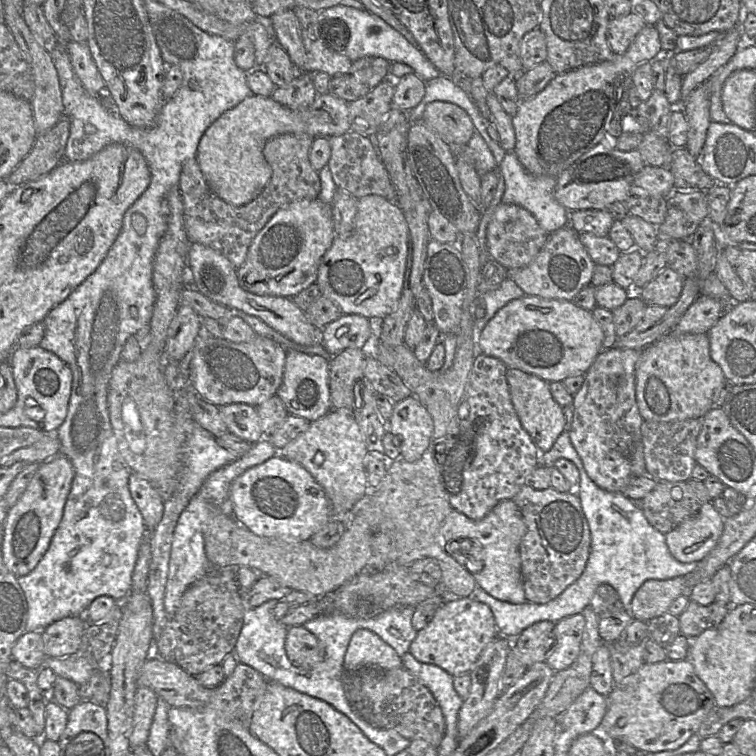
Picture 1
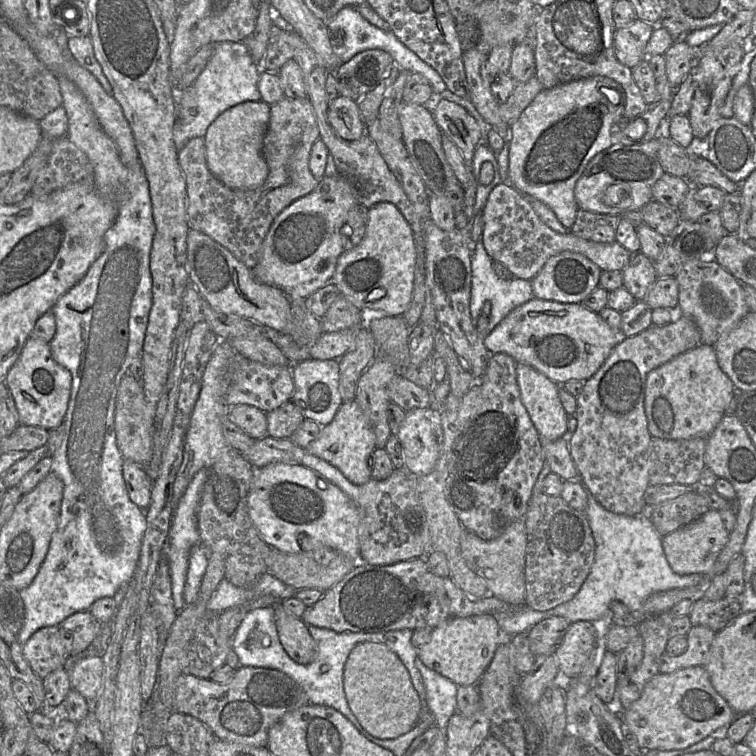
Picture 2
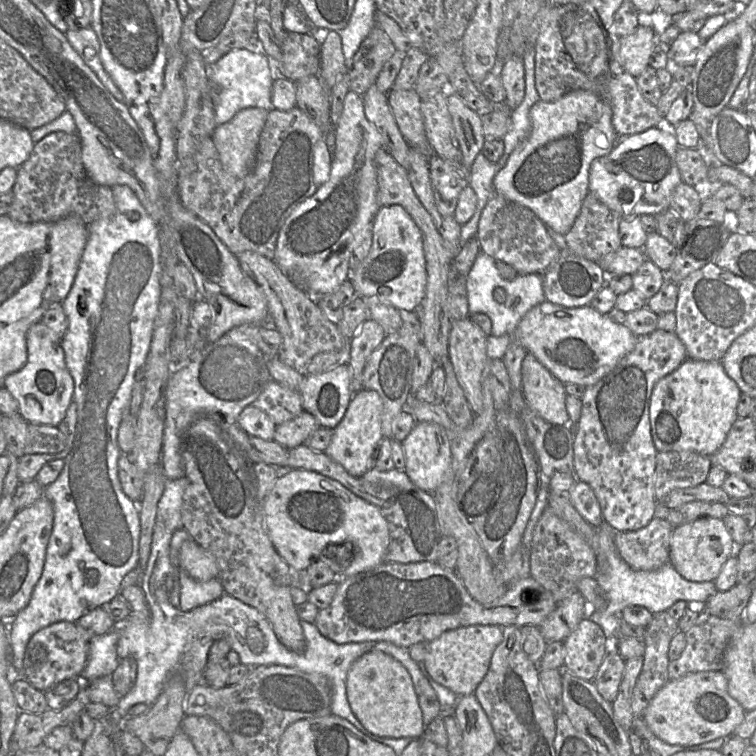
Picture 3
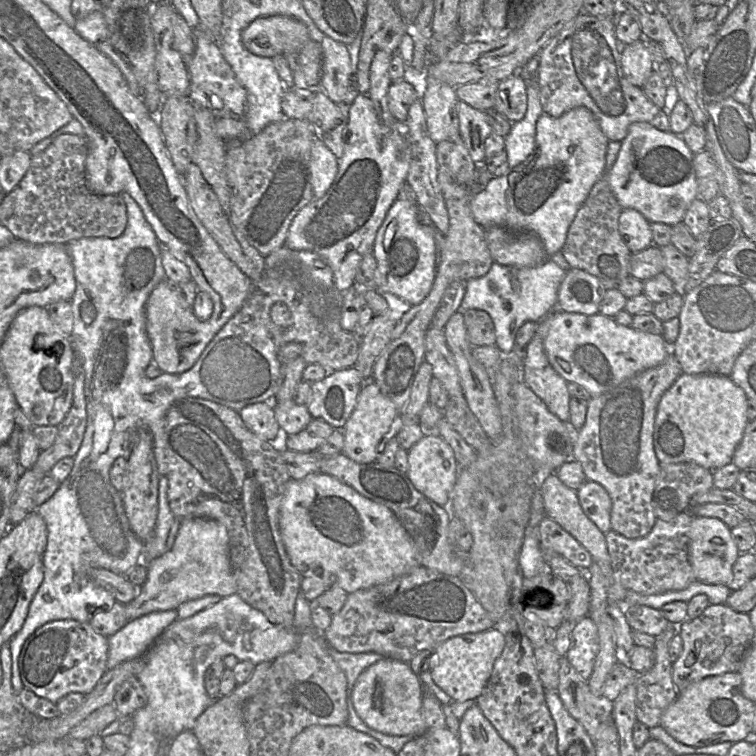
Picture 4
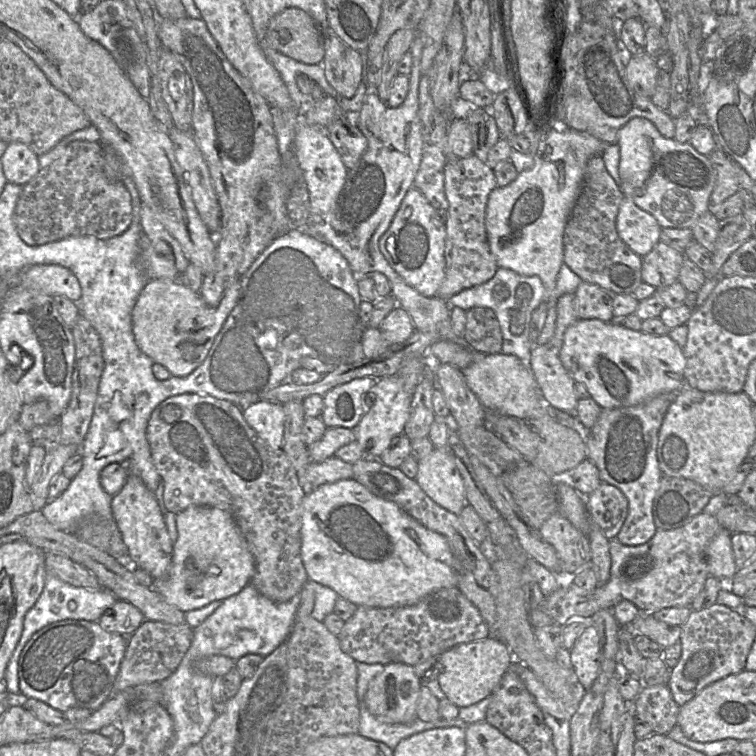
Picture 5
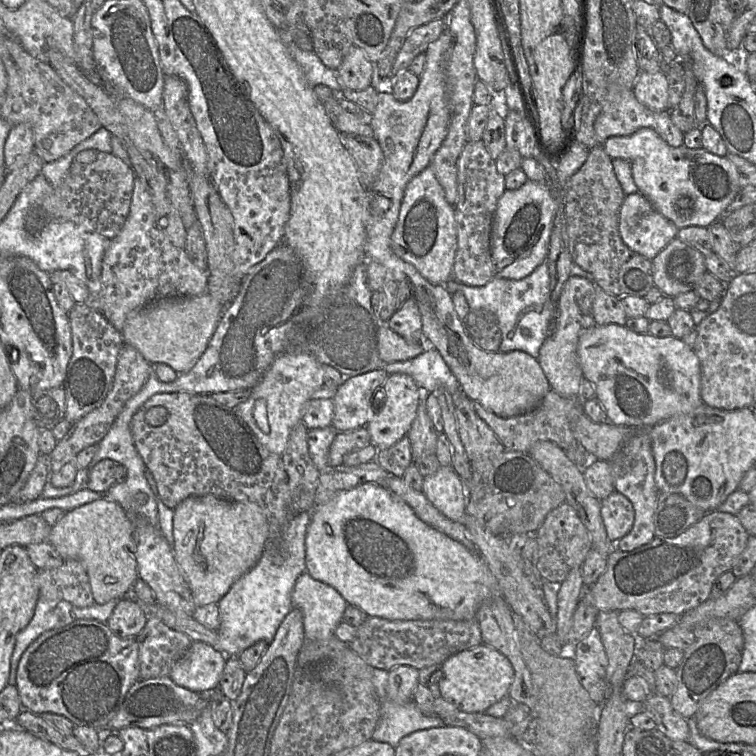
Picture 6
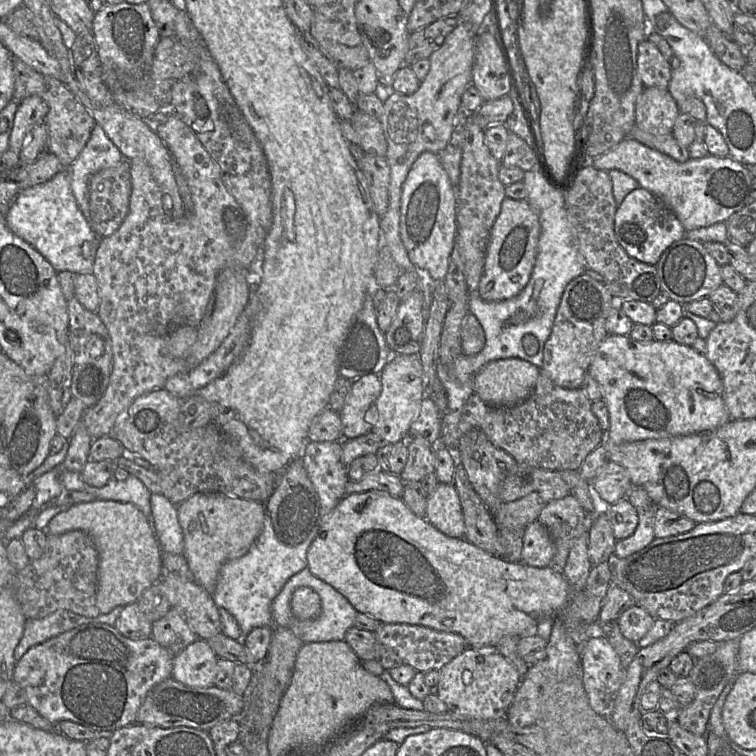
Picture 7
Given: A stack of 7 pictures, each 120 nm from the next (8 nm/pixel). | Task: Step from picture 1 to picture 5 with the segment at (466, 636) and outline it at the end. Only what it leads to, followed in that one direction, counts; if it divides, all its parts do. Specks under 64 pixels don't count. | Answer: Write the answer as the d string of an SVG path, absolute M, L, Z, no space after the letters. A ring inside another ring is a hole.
M490 635L479 641L457 645L442 653L437 660L442 666L437 679L442 692L446 699L462 708L490 697L515 658L501 639Z

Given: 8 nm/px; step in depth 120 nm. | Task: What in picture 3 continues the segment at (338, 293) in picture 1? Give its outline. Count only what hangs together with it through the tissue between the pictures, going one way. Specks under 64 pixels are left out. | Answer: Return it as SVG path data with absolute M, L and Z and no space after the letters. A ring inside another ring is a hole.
M398 204L382 206L377 211L372 224L372 246L368 256L360 266L350 272L349 280L352 282L358 296L369 300L392 306L403 313L418 311L425 297L427 272L423 250L423 237L409 213Z

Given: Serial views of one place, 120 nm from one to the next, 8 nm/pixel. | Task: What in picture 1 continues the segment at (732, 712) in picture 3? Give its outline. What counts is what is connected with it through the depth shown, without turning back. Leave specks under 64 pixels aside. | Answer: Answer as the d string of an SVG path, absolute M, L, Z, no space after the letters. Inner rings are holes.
M688 659L644 663L635 673L625 677L619 684L614 684L607 696L607 710L598 732L608 739L625 740L643 753L675 750L698 731L703 720L715 706L713 694L697 676Z

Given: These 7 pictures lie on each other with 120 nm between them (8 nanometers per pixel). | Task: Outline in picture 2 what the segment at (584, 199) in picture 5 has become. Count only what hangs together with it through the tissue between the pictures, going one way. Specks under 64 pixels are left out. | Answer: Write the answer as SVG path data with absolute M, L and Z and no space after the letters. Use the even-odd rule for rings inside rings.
M578 210L575 223L569 232L573 235L594 242L612 243L620 216L599 214Z

